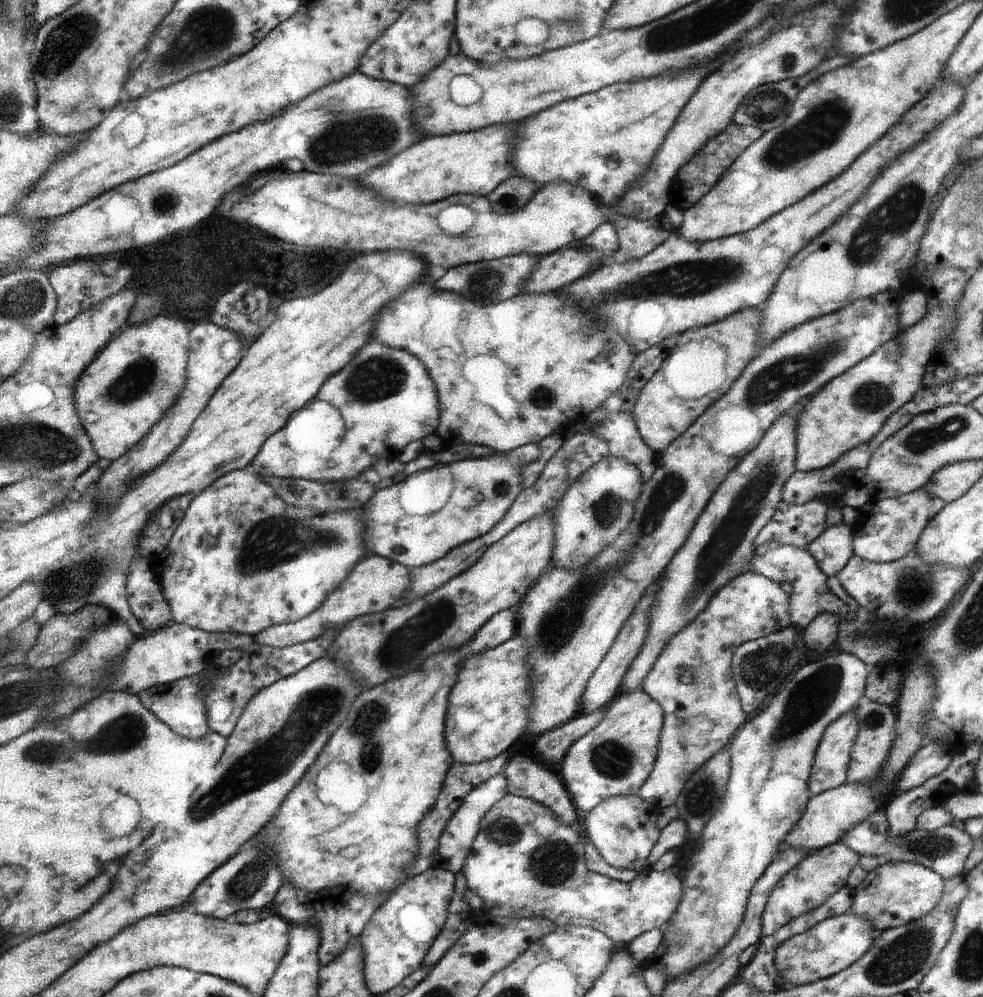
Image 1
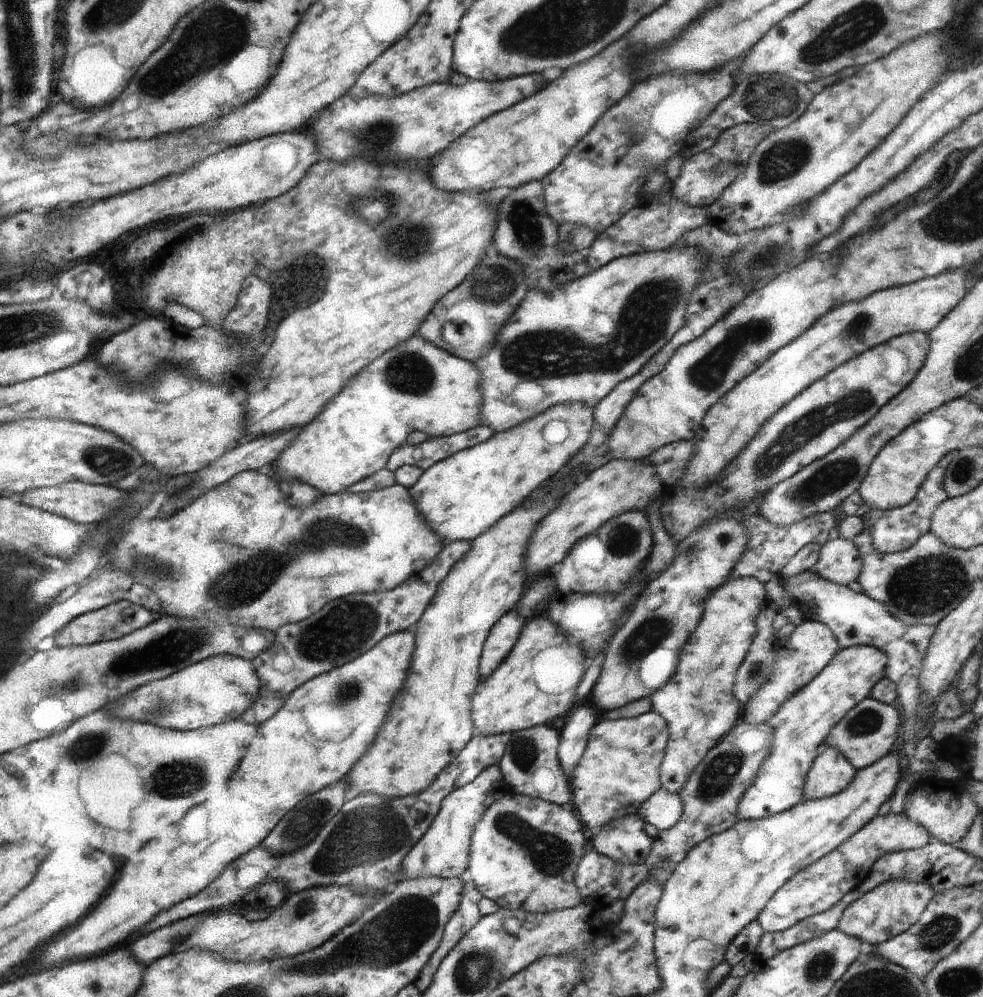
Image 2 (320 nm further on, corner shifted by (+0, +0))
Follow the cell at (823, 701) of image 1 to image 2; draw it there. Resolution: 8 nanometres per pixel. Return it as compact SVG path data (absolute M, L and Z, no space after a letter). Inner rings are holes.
M866 646L842 648L814 680L780 704L780 710L766 720L772 728L770 754L760 764L752 786L744 790L736 808L736 820L762 820L792 808L804 797L804 783L812 761L819 754L830 730L861 700L871 697L874 686L885 677L888 660L884 652Z

